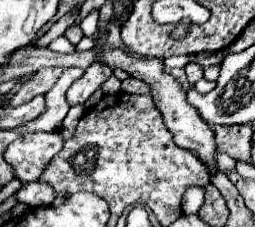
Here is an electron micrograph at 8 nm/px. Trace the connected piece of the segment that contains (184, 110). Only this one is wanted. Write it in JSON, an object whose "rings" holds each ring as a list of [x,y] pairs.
{"rings":[[[113,49],[113,51],[103,51],[101,53],[101,61],[105,61],[107,65],[111,65],[111,69],[119,67],[127,73],[131,73],[133,77],[137,79],[143,79],[147,81],[151,87],[153,87],[153,95],[155,95],[155,103],[159,107],[159,111],[163,113],[163,119],[165,119],[165,125],[167,129],[173,133],[175,137],[175,143],[179,147],[185,147],[185,149],[191,149],[199,155],[199,159],[207,165],[207,169],[215,169],[215,133],[211,131],[209,125],[205,125],[205,121],[199,117],[197,109],[191,107],[187,101],[185,101],[185,91],[179,87],[179,83],[167,75],[163,71],[163,59],[159,57],[143,57],[143,59],[133,59],[131,55],[127,55],[123,49]]]}

